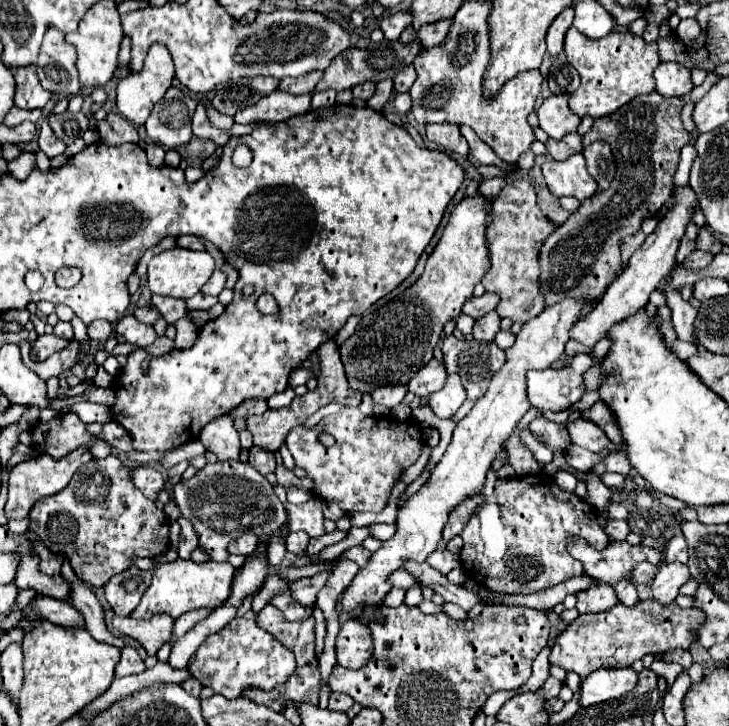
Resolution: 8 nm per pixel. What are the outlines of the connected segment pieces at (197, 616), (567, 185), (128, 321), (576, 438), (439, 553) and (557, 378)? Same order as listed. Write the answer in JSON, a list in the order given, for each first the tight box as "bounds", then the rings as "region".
[{"bounds":[172,609,212,641],"region":[[[196,609],[196,611],[188,611],[184,613],[180,619],[176,619],[176,625],[174,625],[174,635],[172,635],[172,641],[180,639],[192,625],[196,625],[198,621],[202,621],[206,615],[210,615],[212,609]]]},{"bounds":[542,153,598,201],"region":[[[576,153],[566,161],[546,161],[542,165],[542,175],[554,197],[576,197],[578,201],[584,201],[598,189],[594,177],[586,171],[582,153]]]},{"bounds":[116,315,156,347],"region":[[[126,315],[122,317],[118,323],[116,323],[116,335],[124,337],[128,343],[136,345],[136,347],[148,347],[154,343],[156,339],[156,331],[152,325],[144,325],[140,323],[138,319],[134,319],[132,315]]]},{"bounds":[568,419,616,451],"region":[[[578,419],[574,423],[568,423],[568,431],[570,431],[572,443],[576,443],[588,451],[600,451],[602,447],[616,449],[616,445],[608,441],[608,437],[602,433],[602,429],[588,419]]]},{"bounds":[426,549,460,573],"region":[[[436,549],[436,553],[430,553],[428,559],[426,559],[428,565],[432,565],[432,569],[440,571],[440,573],[450,573],[454,567],[460,565],[460,559],[458,555],[450,553],[448,549]]]},{"bounds":[528,353,602,411],"region":[[[580,353],[568,367],[530,371],[528,373],[528,399],[542,411],[568,411],[586,393],[584,373],[600,365],[602,359],[594,359],[588,353]]]}]

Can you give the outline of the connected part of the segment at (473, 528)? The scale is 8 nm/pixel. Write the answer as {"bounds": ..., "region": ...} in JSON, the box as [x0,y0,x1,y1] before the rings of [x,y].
{"bounds":[460,475,610,595],"region":[[[530,475],[530,479],[528,477],[498,479],[494,495],[492,495],[492,503],[478,507],[472,519],[468,521],[468,525],[464,527],[464,531],[460,533],[464,541],[464,547],[460,551],[462,567],[470,579],[498,593],[522,593],[522,595],[538,593],[566,579],[584,575],[580,561],[576,561],[566,551],[566,539],[570,535],[584,537],[594,549],[606,549],[610,543],[604,529],[598,525],[594,507],[586,503],[584,499],[580,499],[576,493],[566,493],[558,489],[554,477]]]}

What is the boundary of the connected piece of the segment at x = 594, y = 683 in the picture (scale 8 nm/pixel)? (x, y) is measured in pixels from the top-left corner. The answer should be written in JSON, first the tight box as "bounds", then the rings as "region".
{"bounds":[582,667,638,707],"region":[[[632,667],[622,669],[598,669],[582,681],[582,699],[584,707],[598,705],[616,697],[626,695],[636,687],[638,673]]]}

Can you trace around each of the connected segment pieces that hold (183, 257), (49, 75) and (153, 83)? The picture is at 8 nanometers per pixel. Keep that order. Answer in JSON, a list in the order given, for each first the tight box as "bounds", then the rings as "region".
[{"bounds":[148,247,214,299],"region":[[[174,247],[160,255],[154,255],[148,265],[148,287],[156,295],[166,295],[174,299],[190,299],[196,295],[202,285],[210,279],[214,271],[214,259],[208,251],[190,251],[182,247]]]},{"bounds":[36,29,80,97],"region":[[[58,29],[46,31],[36,67],[42,87],[52,91],[54,95],[72,97],[80,93],[76,49],[64,41],[64,33],[60,33]]]},{"bounds":[118,45,174,125],"region":[[[152,45],[146,59],[144,59],[144,67],[136,73],[128,73],[126,77],[122,77],[118,81],[118,111],[132,121],[134,125],[144,125],[144,121],[148,119],[154,103],[158,103],[164,93],[168,91],[168,87],[172,85],[174,79],[174,63],[172,63],[172,55],[168,53],[168,49],[164,49],[164,45]]]}]

